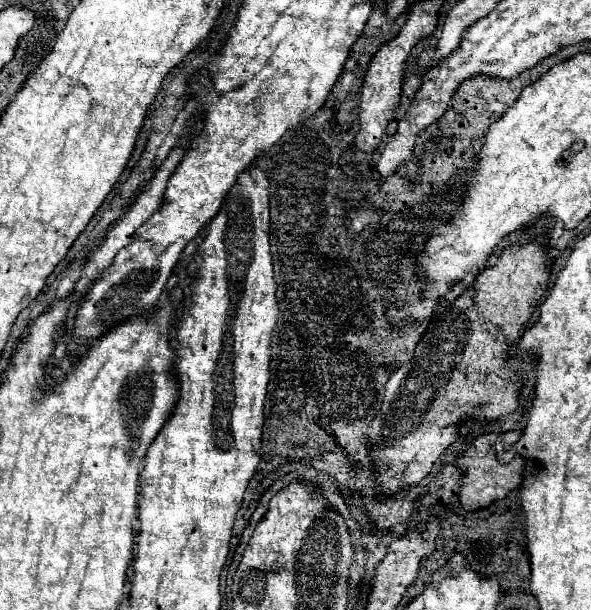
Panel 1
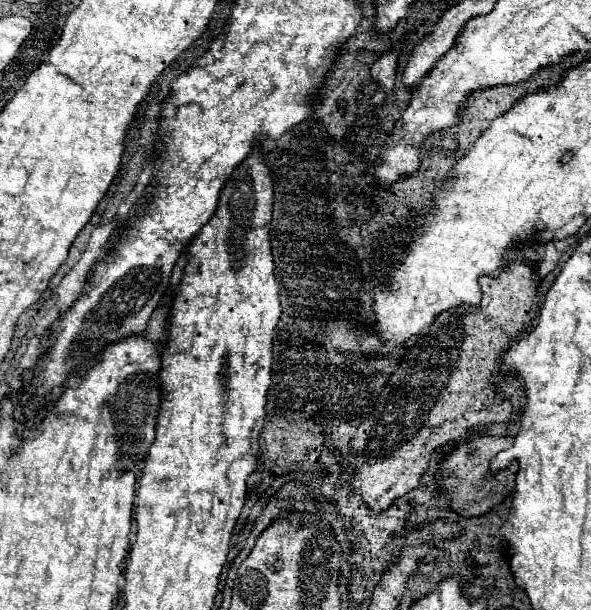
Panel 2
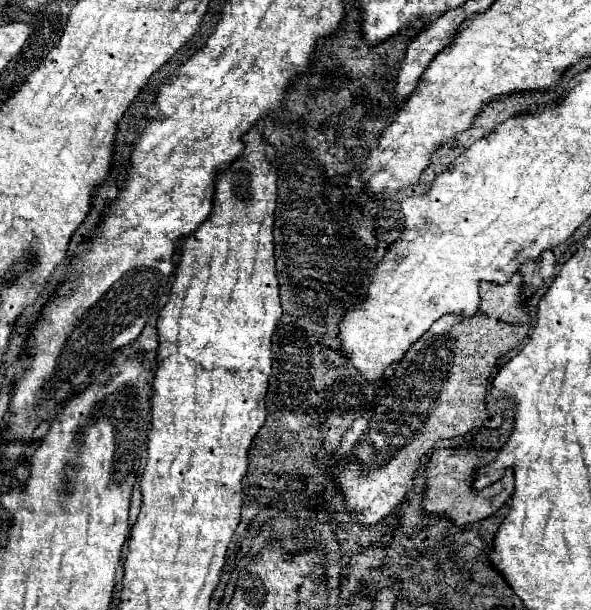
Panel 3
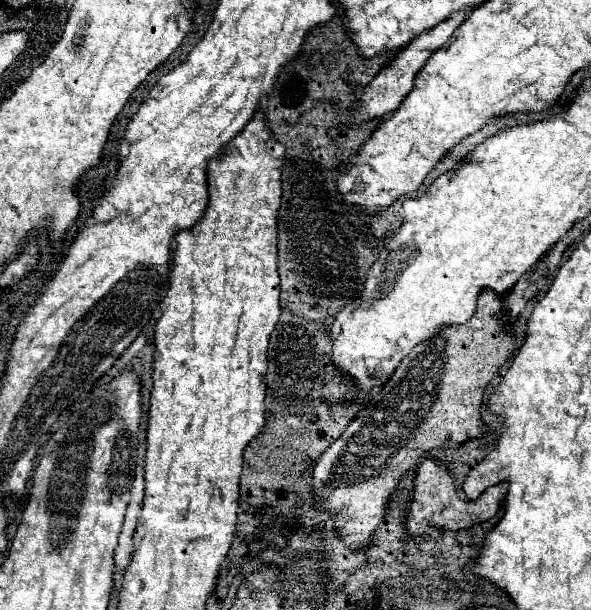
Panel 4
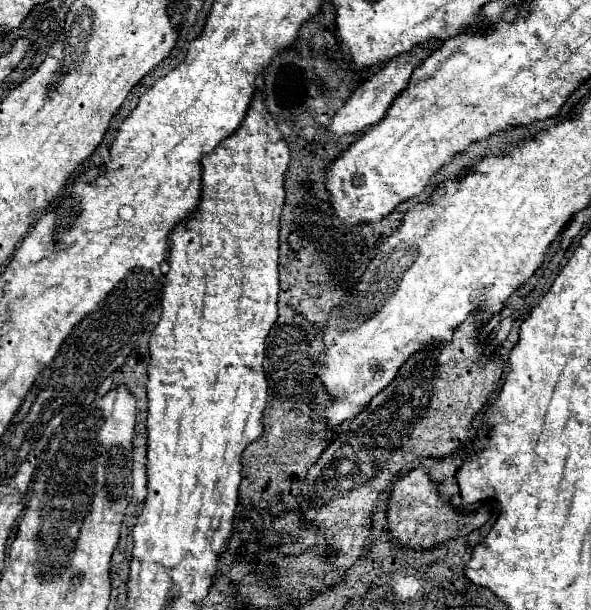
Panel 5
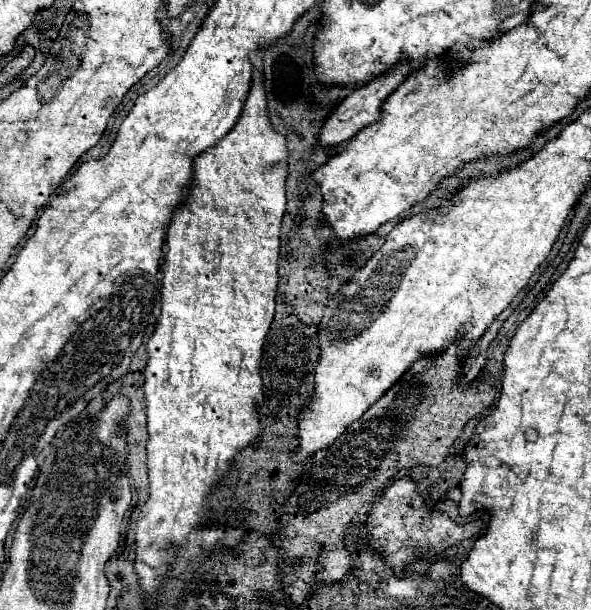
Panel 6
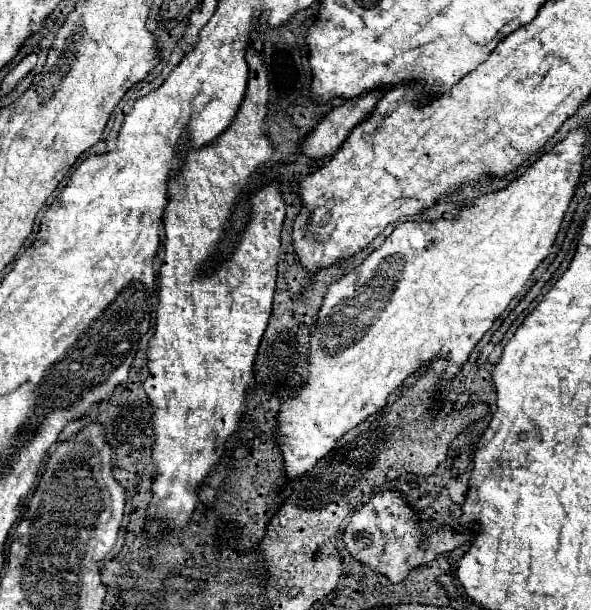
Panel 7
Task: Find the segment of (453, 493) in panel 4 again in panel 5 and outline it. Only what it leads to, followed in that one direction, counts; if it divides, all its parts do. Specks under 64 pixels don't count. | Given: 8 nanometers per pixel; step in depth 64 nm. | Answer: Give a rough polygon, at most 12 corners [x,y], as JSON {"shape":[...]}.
{"shape":[[424,466],[394,486],[388,530],[426,550],[480,528],[492,508],[456,512]]}

